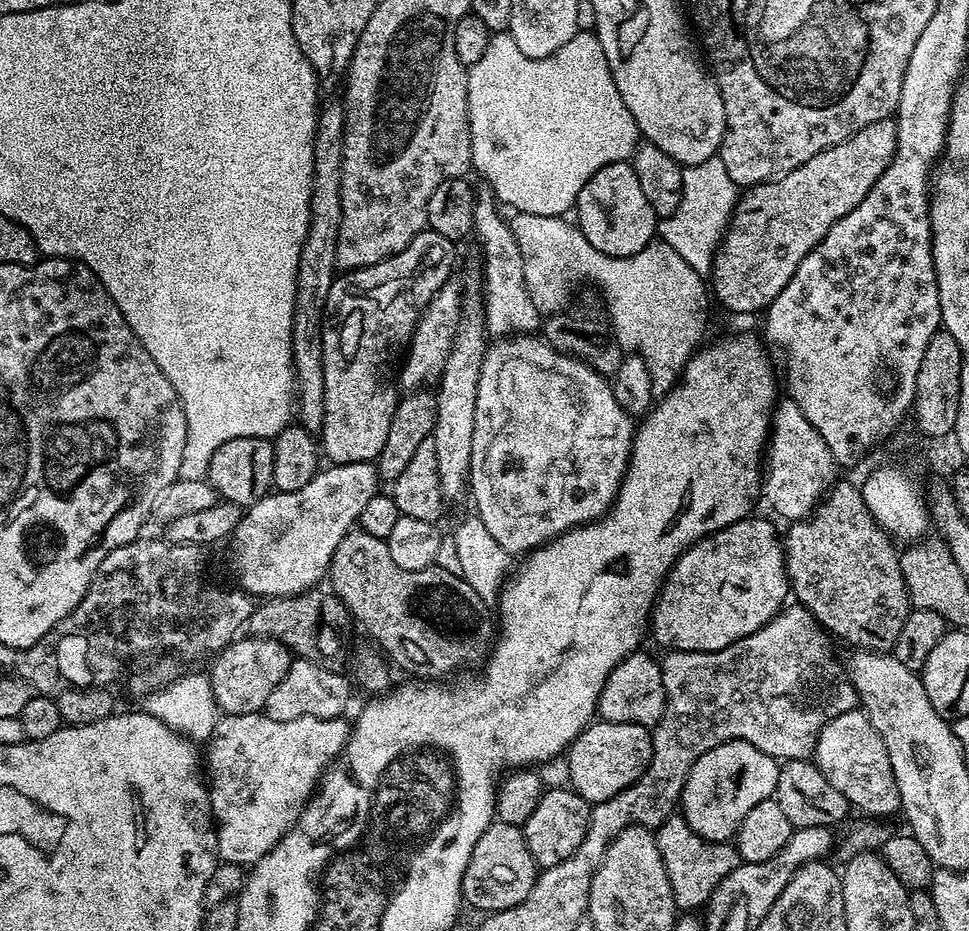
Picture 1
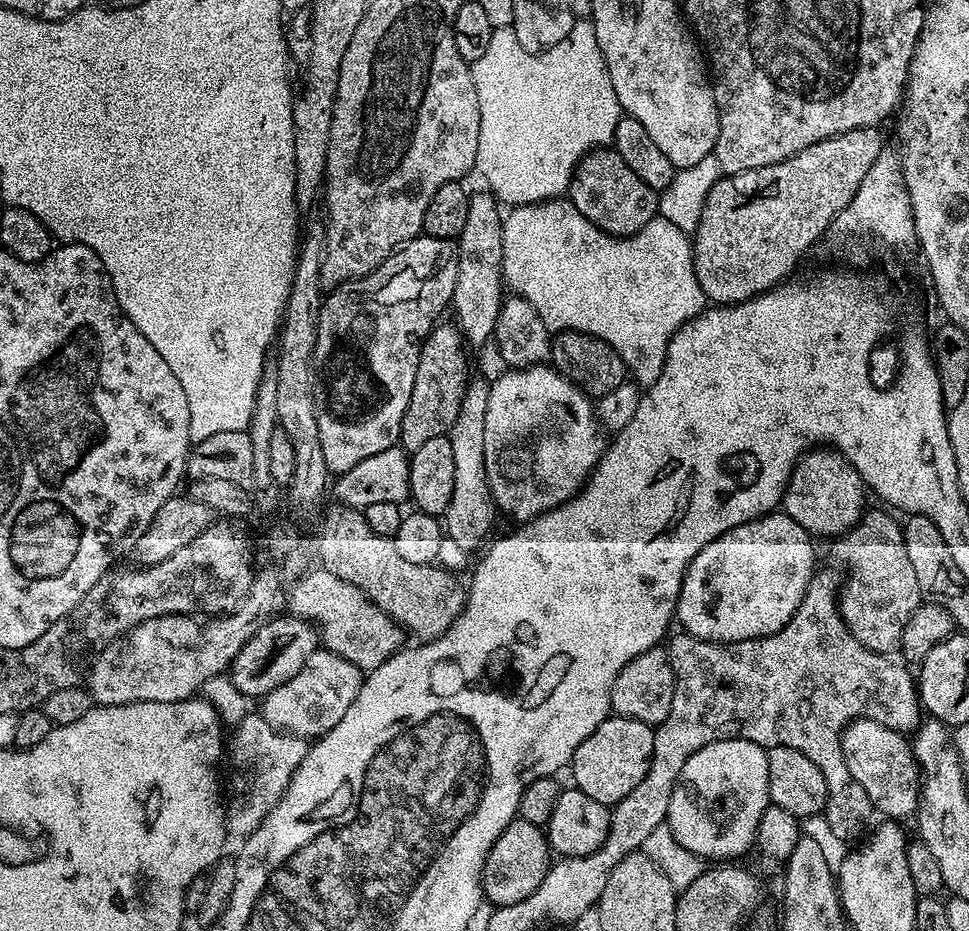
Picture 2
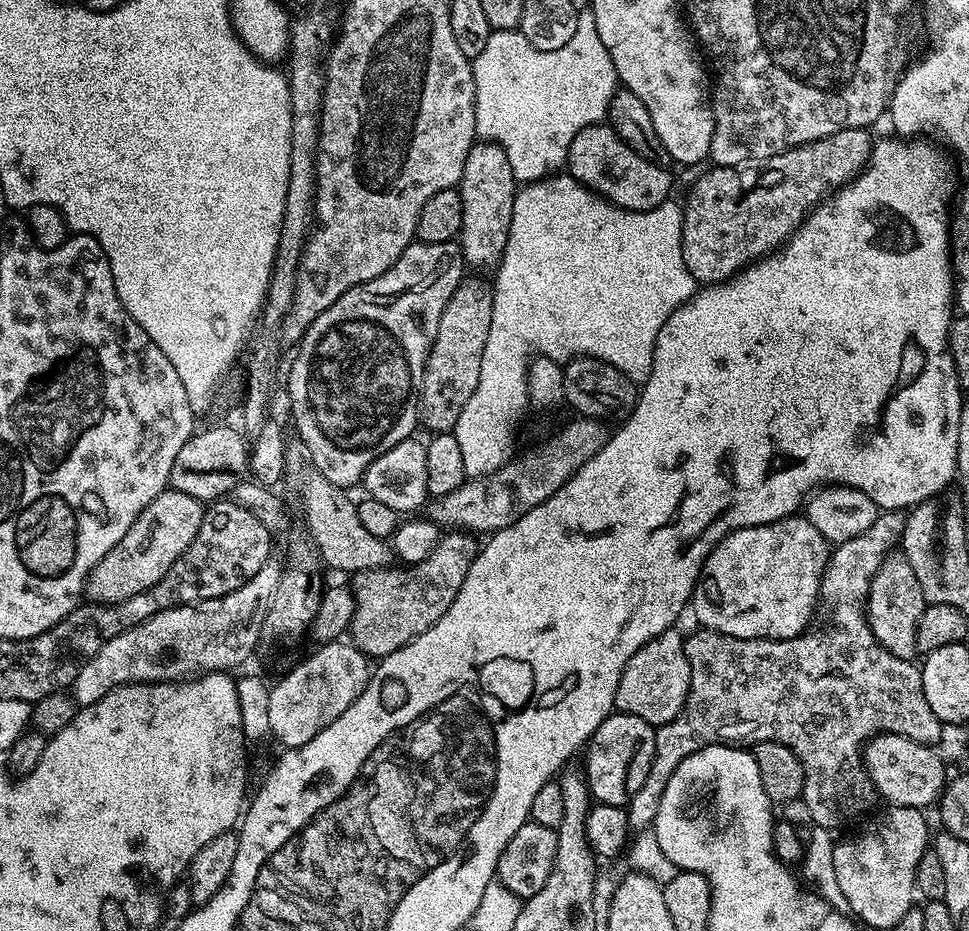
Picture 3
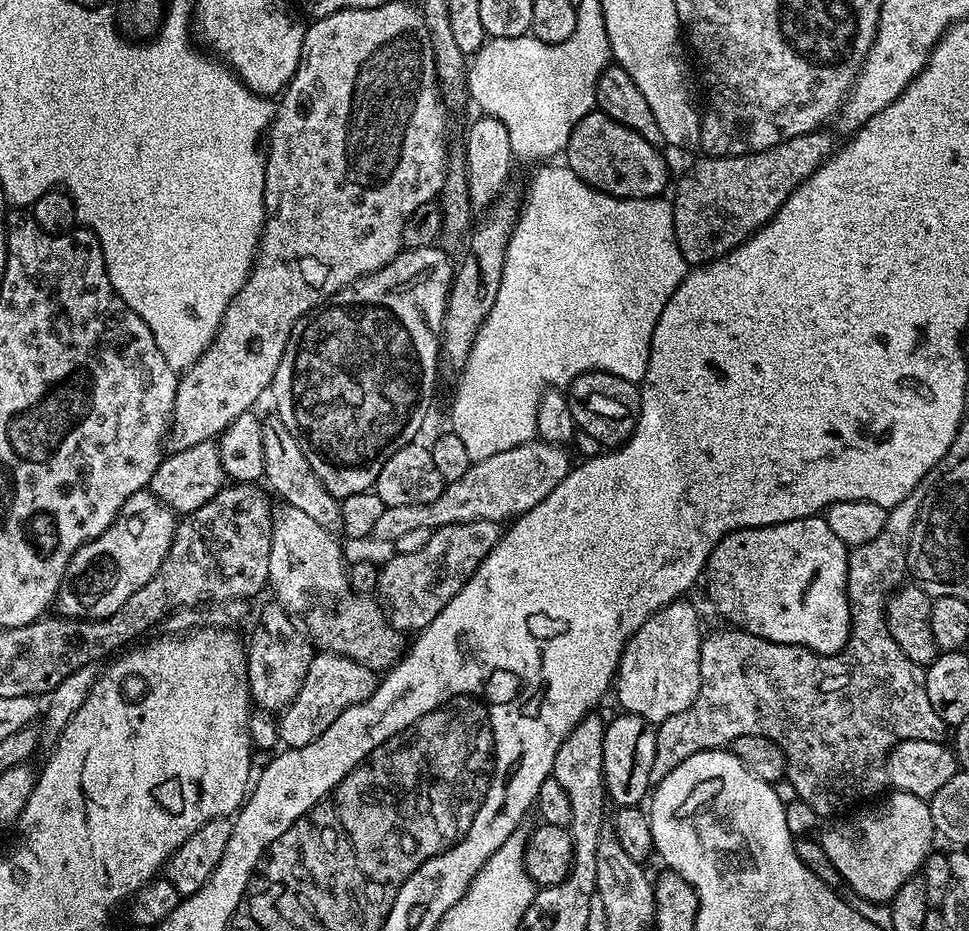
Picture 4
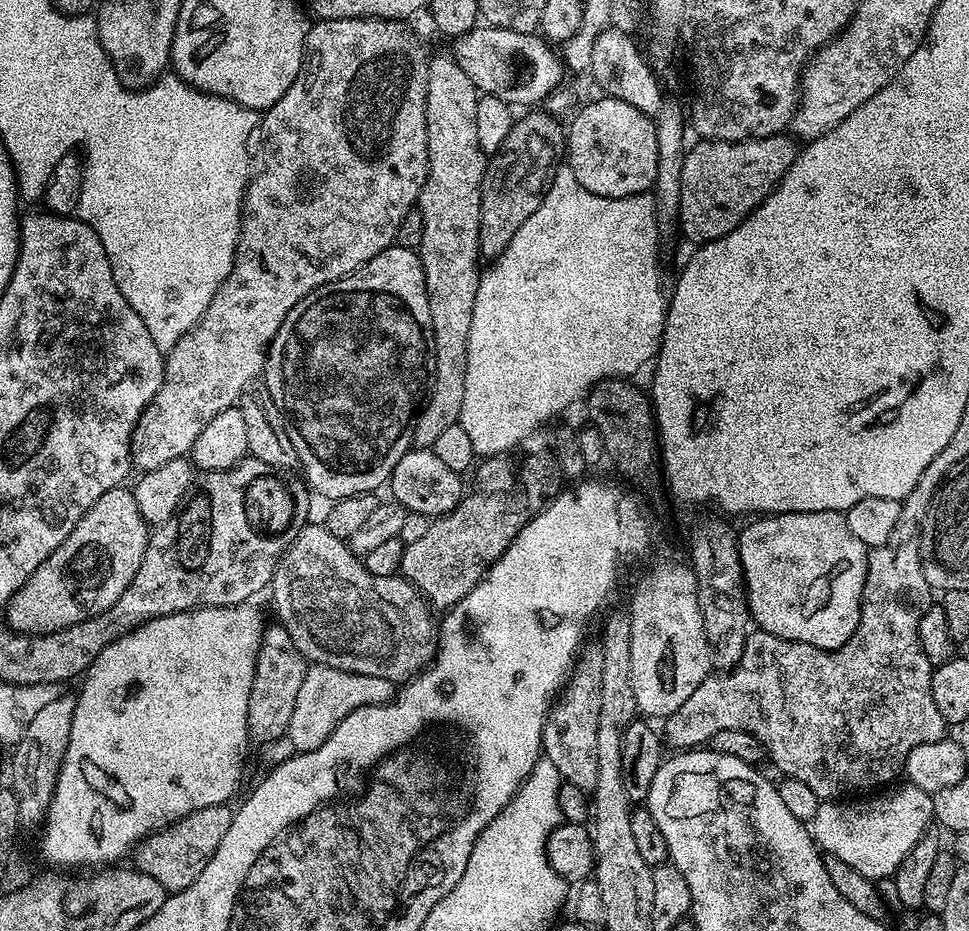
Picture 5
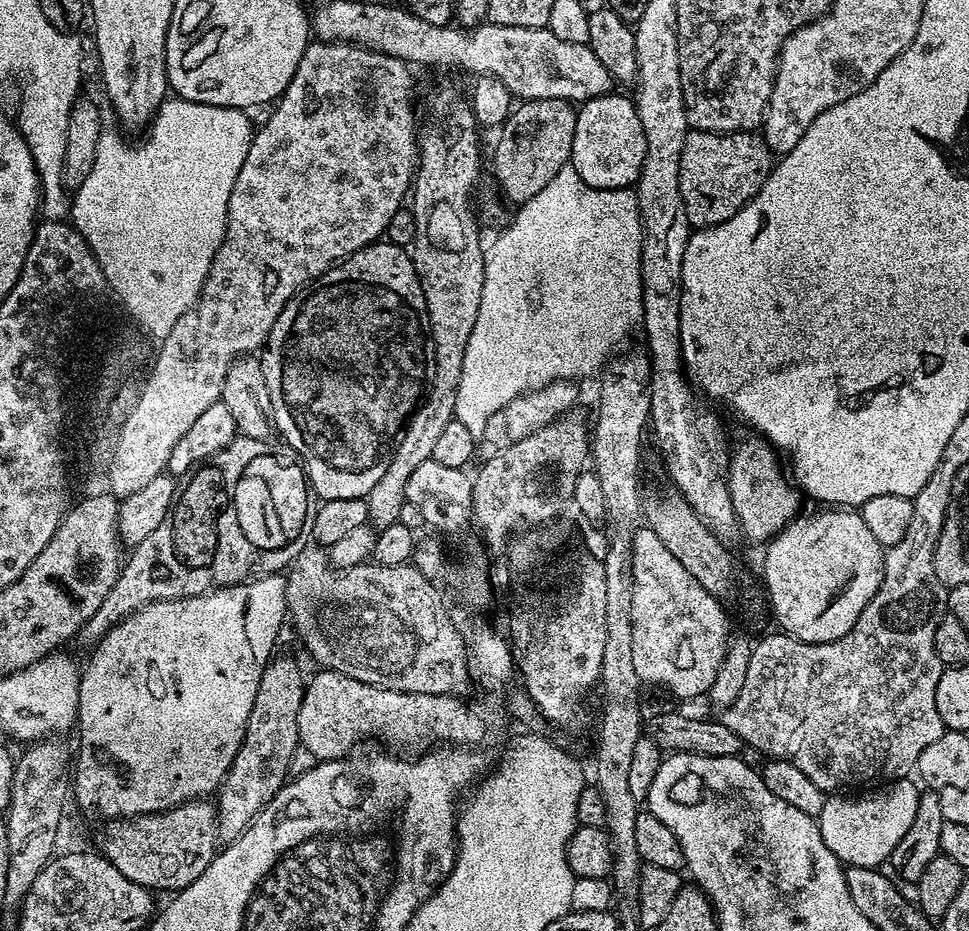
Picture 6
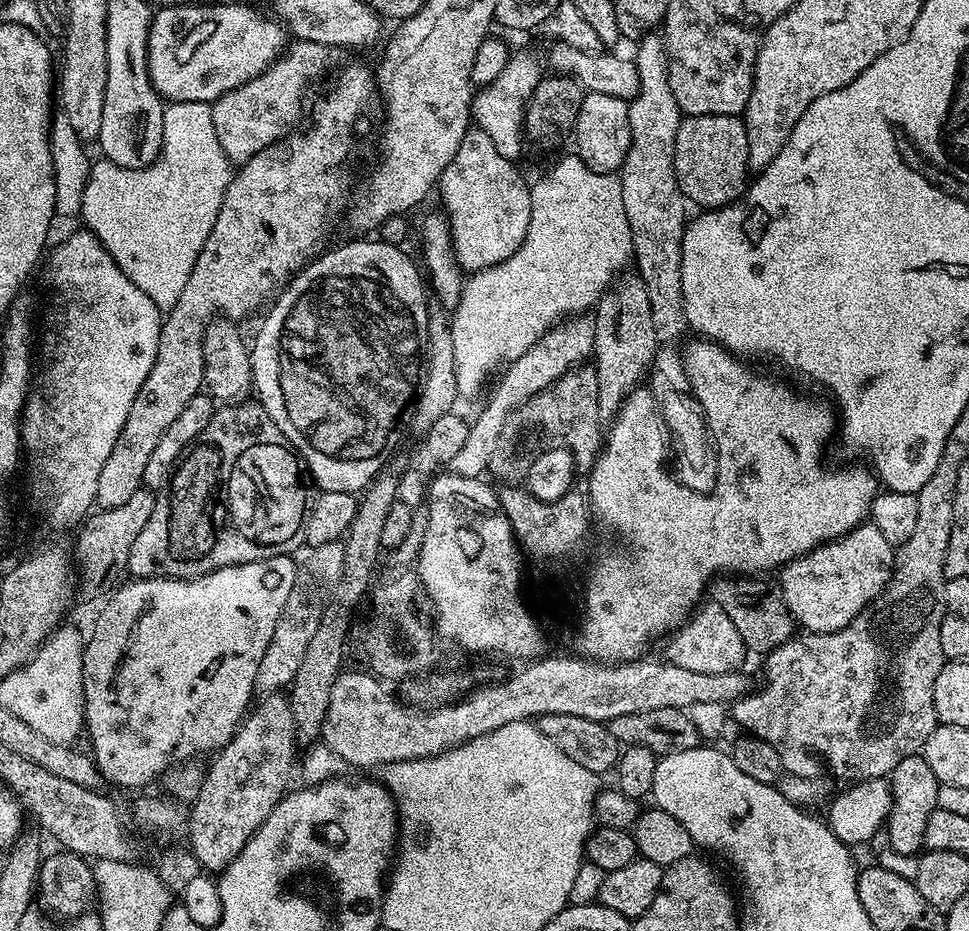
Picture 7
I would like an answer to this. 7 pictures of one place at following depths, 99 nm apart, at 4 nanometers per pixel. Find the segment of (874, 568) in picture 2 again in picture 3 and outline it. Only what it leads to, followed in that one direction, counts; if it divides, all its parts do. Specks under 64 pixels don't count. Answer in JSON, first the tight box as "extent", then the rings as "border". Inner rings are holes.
{"extent":[868,551,925,661],"border":[[[893,551],[892,555],[882,562],[878,574],[874,574],[868,591],[868,625],[874,638],[882,647],[890,650],[894,658],[915,661],[918,656],[918,618],[922,618],[925,607],[922,586],[910,562],[904,557],[903,551]]]}

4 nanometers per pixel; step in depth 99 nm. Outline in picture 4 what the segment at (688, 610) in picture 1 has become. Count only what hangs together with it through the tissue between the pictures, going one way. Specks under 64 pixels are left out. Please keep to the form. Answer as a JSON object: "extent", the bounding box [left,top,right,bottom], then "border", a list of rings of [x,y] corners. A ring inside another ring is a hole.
{"extent":[706,514,852,656],"border":[[[820,514],[807,516],[806,518],[798,518],[790,522],[782,522],[781,524],[762,526],[761,528],[743,528],[737,532],[732,532],[728,536],[724,536],[718,542],[716,549],[712,551],[712,557],[708,560],[706,569],[708,596],[712,599],[713,606],[716,607],[726,619],[733,620],[733,622],[736,623],[733,625],[735,625],[737,629],[754,634],[758,638],[766,638],[770,642],[778,642],[779,644],[802,644],[812,652],[817,652],[823,656],[832,656],[847,646],[848,639],[852,633],[852,615],[850,614],[847,594],[849,551],[849,545],[844,544],[842,538],[838,538],[838,534],[834,534],[834,530],[830,530],[827,519]]]}

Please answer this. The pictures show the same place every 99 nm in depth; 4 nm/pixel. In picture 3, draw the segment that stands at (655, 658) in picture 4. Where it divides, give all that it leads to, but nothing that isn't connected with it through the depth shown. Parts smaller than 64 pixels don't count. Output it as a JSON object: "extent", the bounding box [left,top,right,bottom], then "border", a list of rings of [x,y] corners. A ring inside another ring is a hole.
{"extent":[615,630,690,726],"border":[[[676,630],[663,632],[626,662],[618,682],[615,711],[634,714],[653,726],[670,722],[679,714],[690,690],[690,662],[686,662],[684,641]]]}

